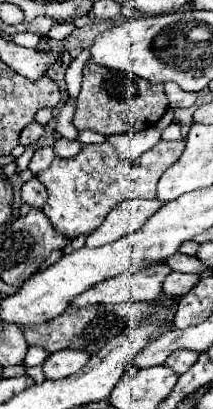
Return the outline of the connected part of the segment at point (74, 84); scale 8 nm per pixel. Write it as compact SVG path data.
M85 48L67 68L65 72L65 82L67 82L67 92L69 92L69 100L75 100L79 90L81 90L81 70L83 64L89 60L89 48Z

